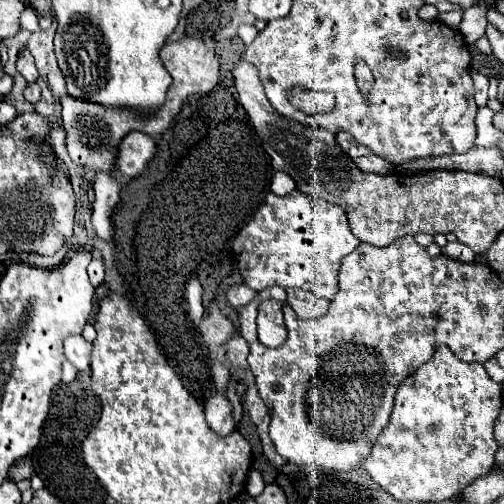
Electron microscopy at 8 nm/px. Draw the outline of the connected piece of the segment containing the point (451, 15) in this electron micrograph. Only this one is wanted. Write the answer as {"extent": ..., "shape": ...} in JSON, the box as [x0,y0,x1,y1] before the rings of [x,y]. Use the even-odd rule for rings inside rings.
{"extent":[438,10,462,28],"shape":[[[454,10],[454,12],[440,12],[438,14],[438,20],[440,22],[444,22],[444,24],[448,24],[450,28],[458,28],[458,24],[462,22],[462,10]]]}

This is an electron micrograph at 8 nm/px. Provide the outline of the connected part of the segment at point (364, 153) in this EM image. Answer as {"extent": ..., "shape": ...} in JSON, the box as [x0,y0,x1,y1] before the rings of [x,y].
{"extent":[336,132,396,176],"shape":[[[336,132],[336,140],[338,144],[344,148],[344,152],[348,154],[348,158],[362,170],[362,172],[372,172],[378,176],[388,176],[392,174],[396,168],[392,164],[388,164],[384,158],[376,156],[370,148],[358,144],[356,140],[352,140],[352,136],[348,132]]]}

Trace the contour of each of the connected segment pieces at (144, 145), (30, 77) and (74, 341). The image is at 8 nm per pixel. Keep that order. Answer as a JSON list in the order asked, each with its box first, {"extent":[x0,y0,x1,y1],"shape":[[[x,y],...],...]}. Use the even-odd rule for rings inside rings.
[{"extent":[114,132,156,178],"shape":[[[128,132],[114,160],[114,170],[126,178],[134,178],[146,170],[148,162],[156,154],[156,142],[144,132]]]},{"extent":[16,50,38,84],"shape":[[[24,50],[24,52],[18,56],[16,68],[18,68],[20,76],[22,76],[28,84],[32,84],[32,82],[36,82],[36,80],[38,80],[38,70],[36,70],[36,64],[34,64],[32,54],[30,54],[28,50]]]},{"extent":[64,336,92,372],"shape":[[[68,336],[64,340],[64,354],[80,372],[90,370],[90,352],[92,344],[86,342],[82,336]]]}]

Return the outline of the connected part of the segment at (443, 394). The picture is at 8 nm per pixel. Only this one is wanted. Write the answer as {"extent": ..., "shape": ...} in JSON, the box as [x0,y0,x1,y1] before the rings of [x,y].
{"extent":[362,348,502,502],"shape":[[[436,348],[430,362],[420,366],[408,380],[402,380],[396,392],[390,424],[378,436],[372,454],[362,468],[400,502],[440,502],[458,496],[476,478],[490,472],[498,444],[494,440],[494,420],[500,412],[502,386],[488,378],[480,364],[456,360],[450,348]]]}

